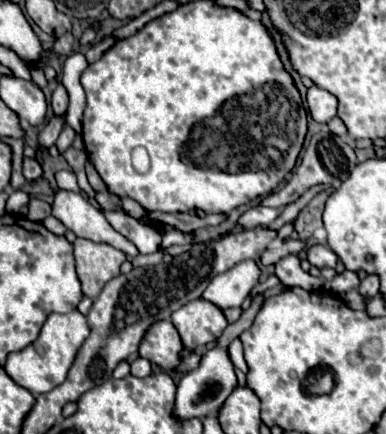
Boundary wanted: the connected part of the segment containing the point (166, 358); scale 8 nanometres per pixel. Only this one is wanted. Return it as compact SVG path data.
M170 320L154 322L146 330L138 346L140 358L146 358L158 364L164 370L174 370L180 364L180 358L178 358L180 350L182 350L182 340Z

